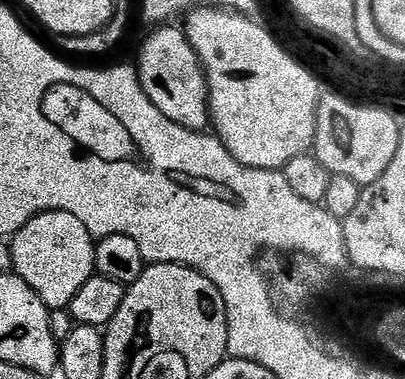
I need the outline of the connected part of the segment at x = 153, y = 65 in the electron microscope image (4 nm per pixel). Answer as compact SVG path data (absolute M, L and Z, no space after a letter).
M161 24L151 33L141 44L140 55L134 61L142 92L146 92L146 96L150 96L150 104L154 104L162 116L174 120L174 124L184 126L187 130L207 131L210 126L208 76L200 57L179 25Z

